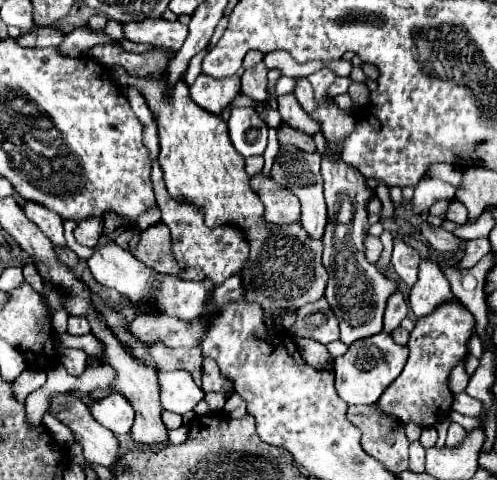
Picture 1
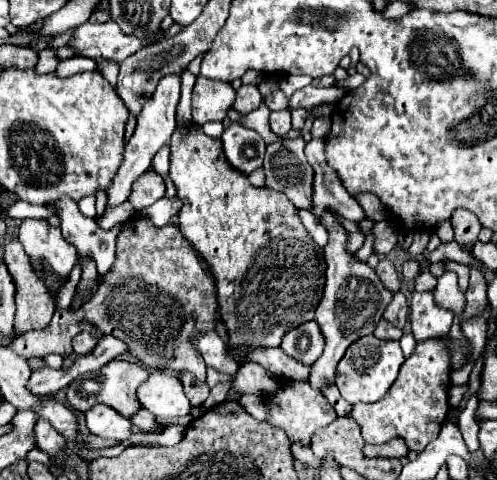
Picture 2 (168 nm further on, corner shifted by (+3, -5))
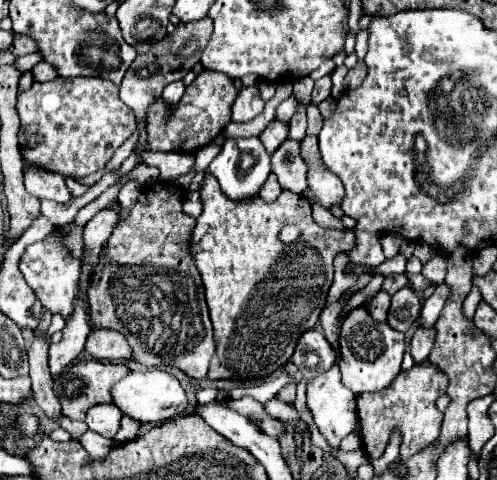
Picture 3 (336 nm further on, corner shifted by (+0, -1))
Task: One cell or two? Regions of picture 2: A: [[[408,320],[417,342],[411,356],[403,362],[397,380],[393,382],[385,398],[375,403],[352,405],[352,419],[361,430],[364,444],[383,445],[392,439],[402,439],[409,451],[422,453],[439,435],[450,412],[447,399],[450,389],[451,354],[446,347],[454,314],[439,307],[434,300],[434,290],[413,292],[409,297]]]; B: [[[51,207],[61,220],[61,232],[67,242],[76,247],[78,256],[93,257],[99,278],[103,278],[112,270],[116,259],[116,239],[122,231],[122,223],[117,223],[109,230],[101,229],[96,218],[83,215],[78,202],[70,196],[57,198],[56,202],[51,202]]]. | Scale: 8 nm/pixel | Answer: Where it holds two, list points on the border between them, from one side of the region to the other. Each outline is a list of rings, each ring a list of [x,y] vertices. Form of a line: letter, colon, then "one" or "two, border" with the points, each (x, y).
A: two, border (445, 338), (427, 338), (417, 342)
B: one

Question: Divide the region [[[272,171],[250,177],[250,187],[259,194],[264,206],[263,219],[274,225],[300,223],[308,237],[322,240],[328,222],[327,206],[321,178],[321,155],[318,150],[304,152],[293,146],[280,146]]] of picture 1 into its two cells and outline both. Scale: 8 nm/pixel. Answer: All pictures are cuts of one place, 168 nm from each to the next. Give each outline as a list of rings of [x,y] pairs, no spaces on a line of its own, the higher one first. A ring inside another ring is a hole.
[[[280,146],[276,160],[272,166],[274,181],[282,187],[289,188],[296,194],[301,203],[301,221],[308,237],[322,240],[328,222],[327,206],[323,194],[323,180],[321,178],[321,155],[318,150],[312,153],[304,152],[293,146]]]
[[[259,172],[250,177],[250,187],[259,194],[264,206],[263,219],[274,225],[300,223],[301,203],[289,188],[274,181],[272,173]]]

